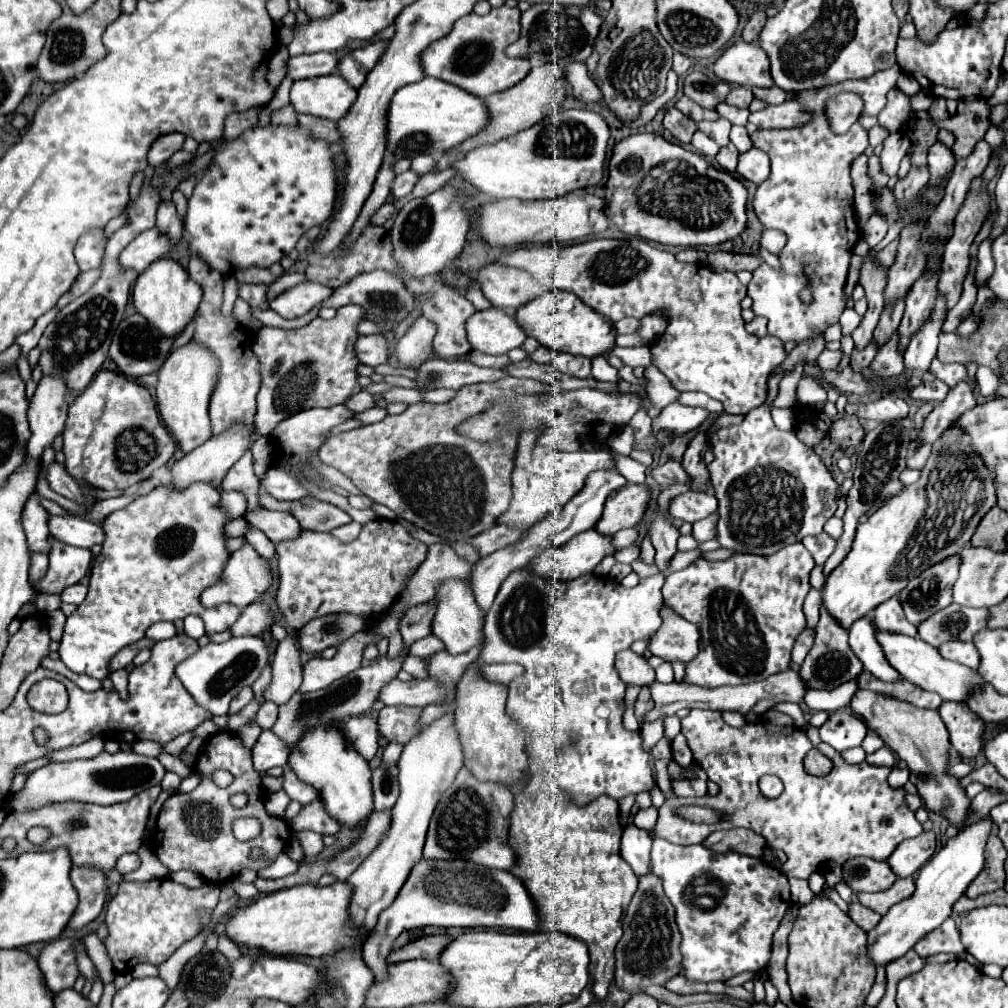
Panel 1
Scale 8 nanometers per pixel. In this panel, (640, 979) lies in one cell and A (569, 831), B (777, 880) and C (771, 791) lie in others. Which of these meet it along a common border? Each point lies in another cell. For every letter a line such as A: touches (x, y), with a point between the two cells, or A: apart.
A: touches (622, 927)
B: touches (674, 917)
C: apart

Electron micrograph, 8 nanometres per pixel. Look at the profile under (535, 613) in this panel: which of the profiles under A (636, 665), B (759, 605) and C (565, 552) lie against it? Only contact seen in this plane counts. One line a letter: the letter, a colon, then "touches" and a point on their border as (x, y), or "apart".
A: touches (617, 668)
B: touches (661, 591)
C: touches (556, 577)

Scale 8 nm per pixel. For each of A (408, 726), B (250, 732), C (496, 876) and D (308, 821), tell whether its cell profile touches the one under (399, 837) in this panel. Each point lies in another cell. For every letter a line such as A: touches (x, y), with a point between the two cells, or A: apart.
A: touches (413, 736)
B: apart
C: touches (396, 895)
D: apart

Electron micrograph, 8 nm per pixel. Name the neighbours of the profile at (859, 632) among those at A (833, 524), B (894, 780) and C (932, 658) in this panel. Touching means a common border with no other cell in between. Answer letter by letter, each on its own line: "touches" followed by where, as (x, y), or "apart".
A: apart
B: apart
C: touches (886, 657)

